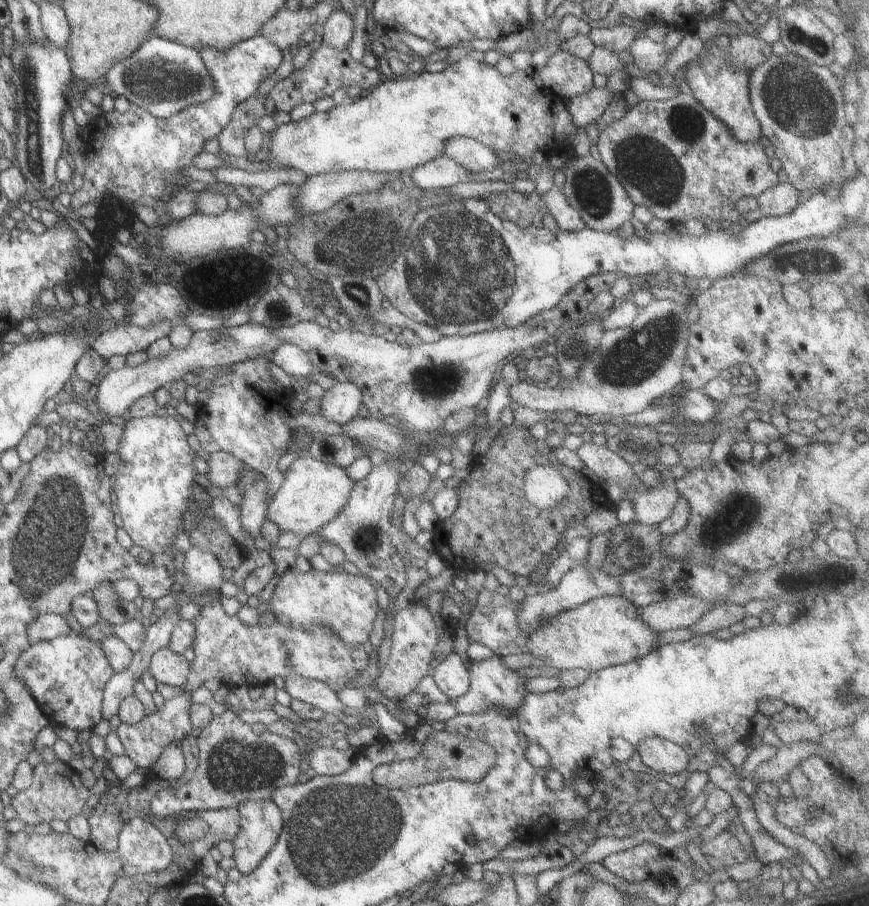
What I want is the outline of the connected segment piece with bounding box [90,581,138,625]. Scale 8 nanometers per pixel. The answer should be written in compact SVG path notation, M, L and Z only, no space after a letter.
M103 581L92 588L90 594L94 597L98 618L108 624L122 624L135 617L137 609L132 601L115 597L110 585L113 581Z

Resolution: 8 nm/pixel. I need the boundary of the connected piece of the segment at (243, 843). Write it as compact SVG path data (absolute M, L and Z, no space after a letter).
M251 799L240 802L236 806L238 812L238 830L230 840L234 846L234 853L231 858L235 862L235 868L241 875L250 873L260 862L261 859L273 848L277 837L281 832L283 821L281 813L273 801Z

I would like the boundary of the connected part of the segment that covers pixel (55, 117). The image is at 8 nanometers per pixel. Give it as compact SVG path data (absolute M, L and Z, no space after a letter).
M46 39L42 43L13 42L8 57L13 69L6 78L16 92L13 166L19 169L26 182L42 193L55 182L54 166L65 153L61 114L68 106L66 98L72 93L67 88L72 78L69 59L64 49L52 45Z

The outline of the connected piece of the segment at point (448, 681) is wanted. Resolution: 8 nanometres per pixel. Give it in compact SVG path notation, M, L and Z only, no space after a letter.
M451 651L441 662L434 662L429 671L435 686L450 700L460 697L470 685L463 660Z

